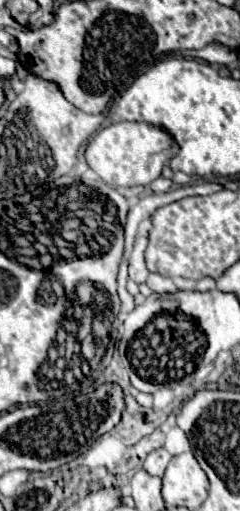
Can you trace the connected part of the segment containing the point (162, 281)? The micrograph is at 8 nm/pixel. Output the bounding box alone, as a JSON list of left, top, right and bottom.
[147,274,179,294]

